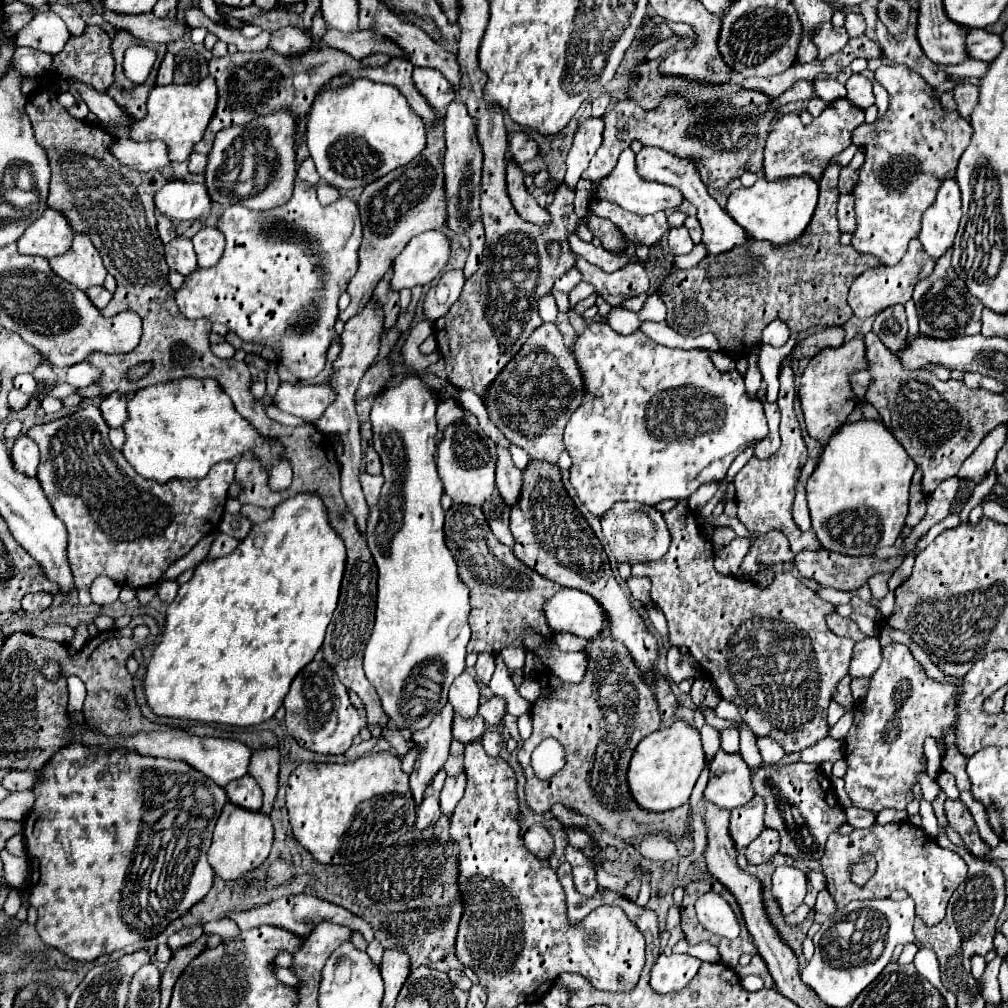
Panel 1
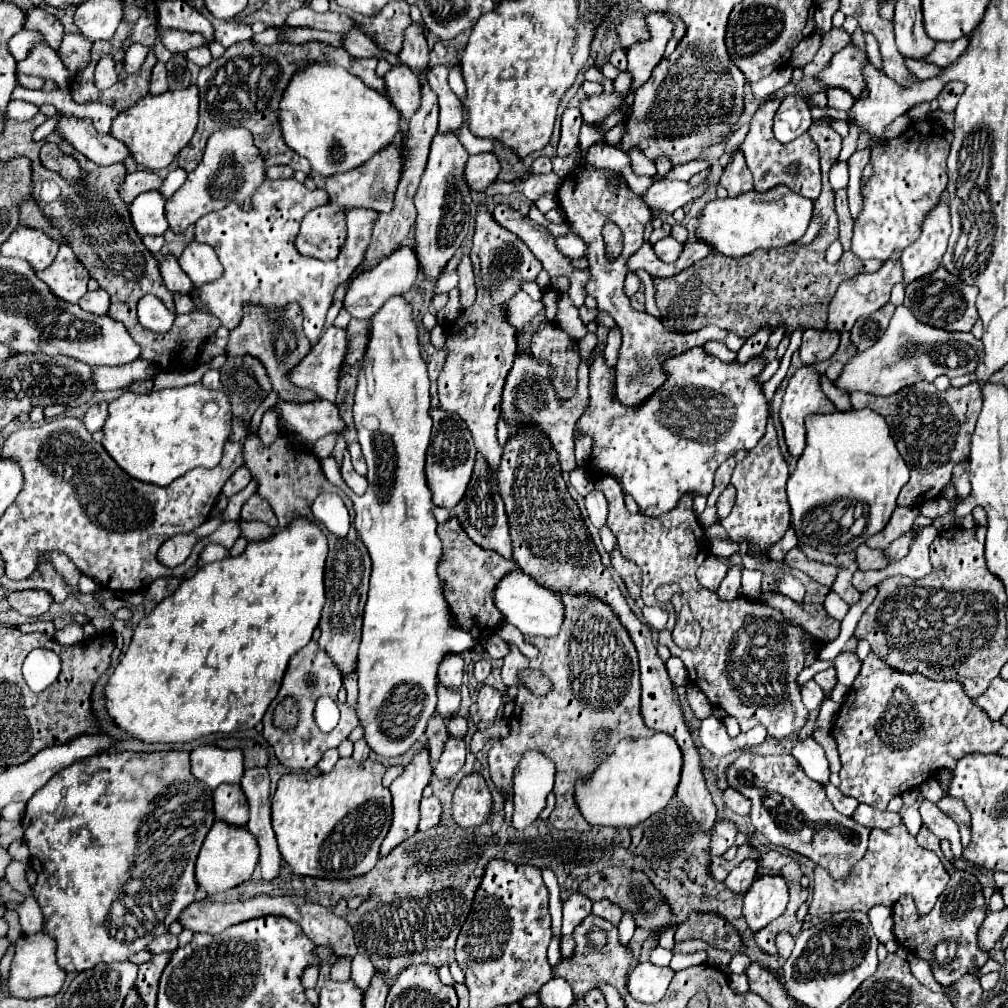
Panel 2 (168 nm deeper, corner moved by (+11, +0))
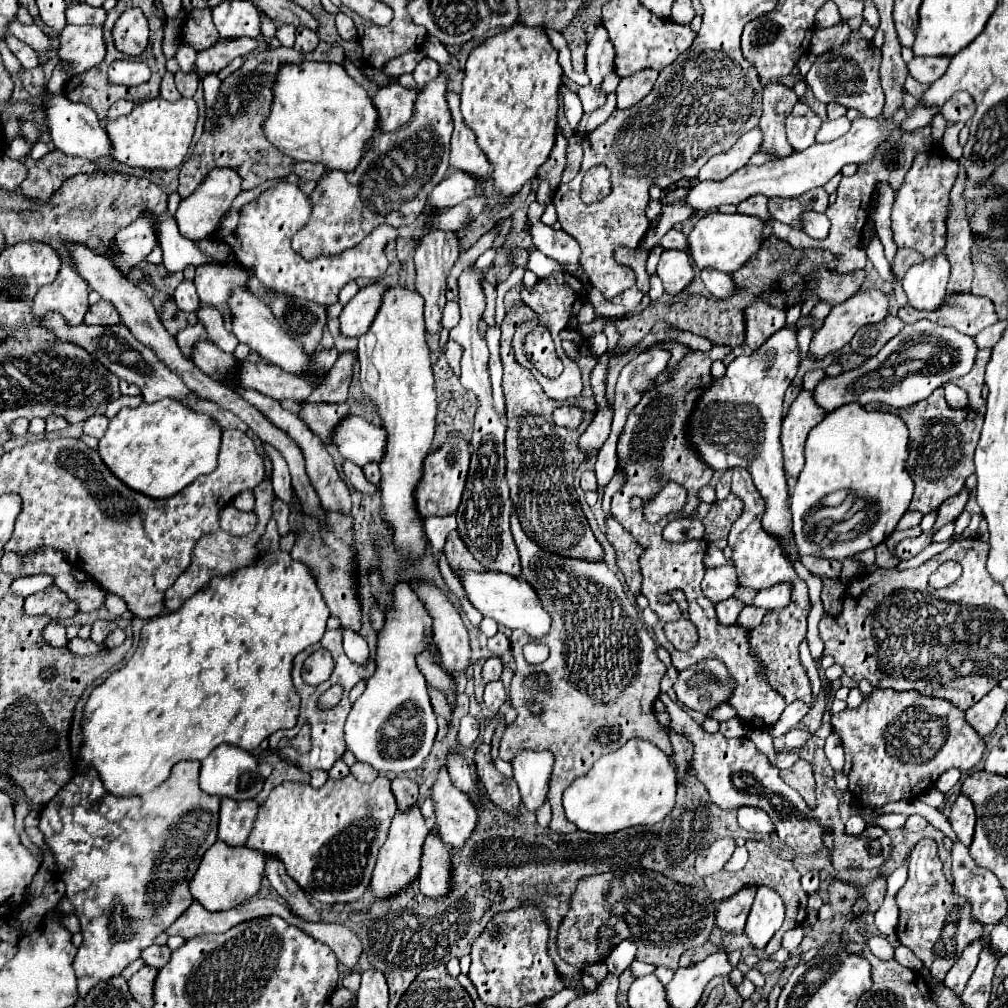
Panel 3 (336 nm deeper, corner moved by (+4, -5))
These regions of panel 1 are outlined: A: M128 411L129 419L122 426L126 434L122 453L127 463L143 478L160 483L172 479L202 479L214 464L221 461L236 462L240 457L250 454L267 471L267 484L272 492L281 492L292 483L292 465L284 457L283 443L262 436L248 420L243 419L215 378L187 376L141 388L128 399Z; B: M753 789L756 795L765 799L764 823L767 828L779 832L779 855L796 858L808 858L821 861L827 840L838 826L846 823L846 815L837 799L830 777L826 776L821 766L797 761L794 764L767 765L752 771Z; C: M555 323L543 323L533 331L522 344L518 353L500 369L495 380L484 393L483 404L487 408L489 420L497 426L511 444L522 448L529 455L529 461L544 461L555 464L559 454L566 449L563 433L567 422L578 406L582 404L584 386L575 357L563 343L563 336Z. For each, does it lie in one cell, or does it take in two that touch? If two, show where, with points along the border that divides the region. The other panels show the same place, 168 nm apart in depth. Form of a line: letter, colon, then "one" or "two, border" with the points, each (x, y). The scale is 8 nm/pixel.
A: one
B: one
C: one

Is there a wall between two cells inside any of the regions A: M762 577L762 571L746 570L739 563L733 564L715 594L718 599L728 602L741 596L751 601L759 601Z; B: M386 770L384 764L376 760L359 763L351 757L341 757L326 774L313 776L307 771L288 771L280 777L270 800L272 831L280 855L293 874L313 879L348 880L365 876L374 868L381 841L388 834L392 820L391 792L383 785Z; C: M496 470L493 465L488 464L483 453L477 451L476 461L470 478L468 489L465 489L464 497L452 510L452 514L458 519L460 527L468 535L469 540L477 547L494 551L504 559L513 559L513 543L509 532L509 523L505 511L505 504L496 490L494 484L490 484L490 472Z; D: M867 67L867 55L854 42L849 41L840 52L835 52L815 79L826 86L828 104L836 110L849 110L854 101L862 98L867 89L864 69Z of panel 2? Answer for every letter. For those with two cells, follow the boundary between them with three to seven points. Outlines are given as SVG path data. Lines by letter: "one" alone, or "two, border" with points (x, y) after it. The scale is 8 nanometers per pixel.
A: two, border (742, 568), (740, 571), (740, 590), (742, 595)
B: one
C: one
D: two, border (828, 89), (840, 87), (847, 91), (854, 100)

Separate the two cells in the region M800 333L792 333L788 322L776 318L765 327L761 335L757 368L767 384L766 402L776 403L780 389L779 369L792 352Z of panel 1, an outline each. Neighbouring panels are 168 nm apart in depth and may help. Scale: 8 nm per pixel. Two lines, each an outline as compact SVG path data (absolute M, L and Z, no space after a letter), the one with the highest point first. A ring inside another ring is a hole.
M776 318L775 321L765 327L761 335L761 345L768 344L773 347L781 347L787 343L792 333L788 322Z
M800 333L790 334L787 343L781 347L773 347L768 344L760 345L759 357L757 358L757 368L761 373L762 380L767 384L766 402L776 403L780 389L779 369L783 365L784 359L792 352L799 340Z

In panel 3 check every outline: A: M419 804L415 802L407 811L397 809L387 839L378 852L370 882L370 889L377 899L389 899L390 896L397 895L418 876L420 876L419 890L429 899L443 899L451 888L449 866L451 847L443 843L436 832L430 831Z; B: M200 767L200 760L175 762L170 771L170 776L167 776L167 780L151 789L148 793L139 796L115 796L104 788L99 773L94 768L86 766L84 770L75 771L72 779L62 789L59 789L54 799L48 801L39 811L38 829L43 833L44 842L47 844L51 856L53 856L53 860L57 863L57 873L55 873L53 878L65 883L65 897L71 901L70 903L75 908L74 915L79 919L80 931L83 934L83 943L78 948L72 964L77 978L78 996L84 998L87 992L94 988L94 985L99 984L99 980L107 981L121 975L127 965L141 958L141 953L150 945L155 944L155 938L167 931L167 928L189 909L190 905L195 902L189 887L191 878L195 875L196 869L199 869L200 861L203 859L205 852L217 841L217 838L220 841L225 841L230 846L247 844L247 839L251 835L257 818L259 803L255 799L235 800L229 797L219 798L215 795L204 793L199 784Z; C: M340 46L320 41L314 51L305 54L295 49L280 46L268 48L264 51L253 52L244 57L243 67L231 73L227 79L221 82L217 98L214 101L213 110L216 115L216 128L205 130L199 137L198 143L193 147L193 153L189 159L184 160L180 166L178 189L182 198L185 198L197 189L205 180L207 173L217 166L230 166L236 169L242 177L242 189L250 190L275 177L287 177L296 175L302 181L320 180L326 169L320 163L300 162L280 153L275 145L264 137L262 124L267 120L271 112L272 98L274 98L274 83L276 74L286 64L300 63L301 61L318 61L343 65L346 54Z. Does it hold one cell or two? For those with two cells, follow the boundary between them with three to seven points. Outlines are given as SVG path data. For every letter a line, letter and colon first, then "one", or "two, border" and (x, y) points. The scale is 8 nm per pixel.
A: two, border (430, 831), (423, 841), (422, 852), (419, 858), (419, 875)
B: two, border (221, 798), (219, 801), (219, 818), (217, 823), (218, 837)
C: one

